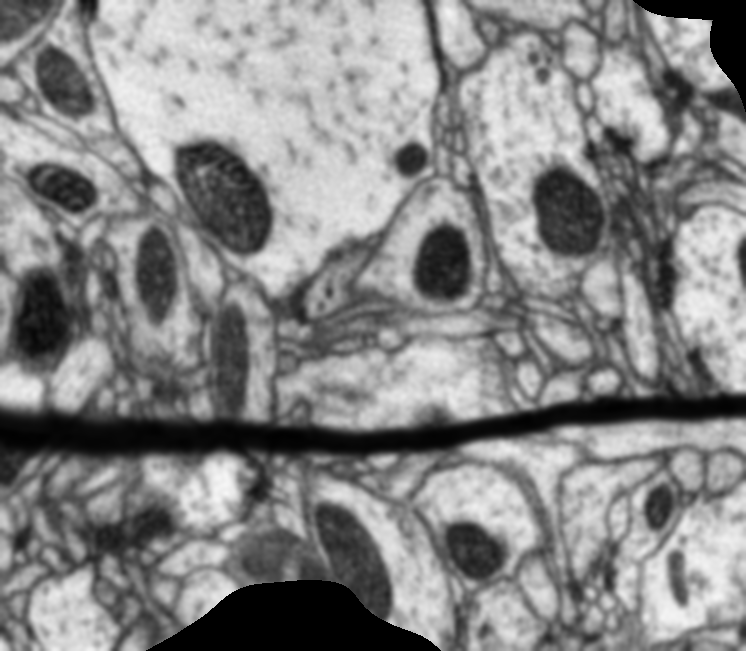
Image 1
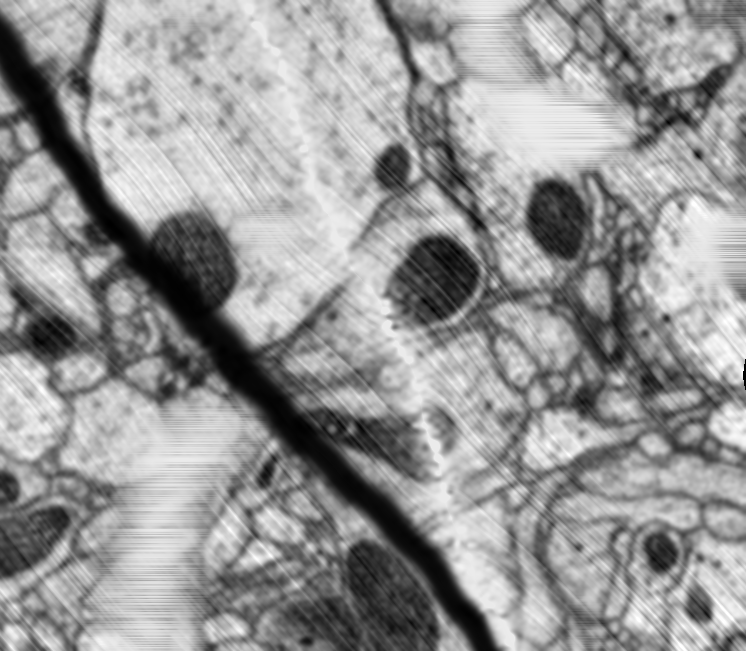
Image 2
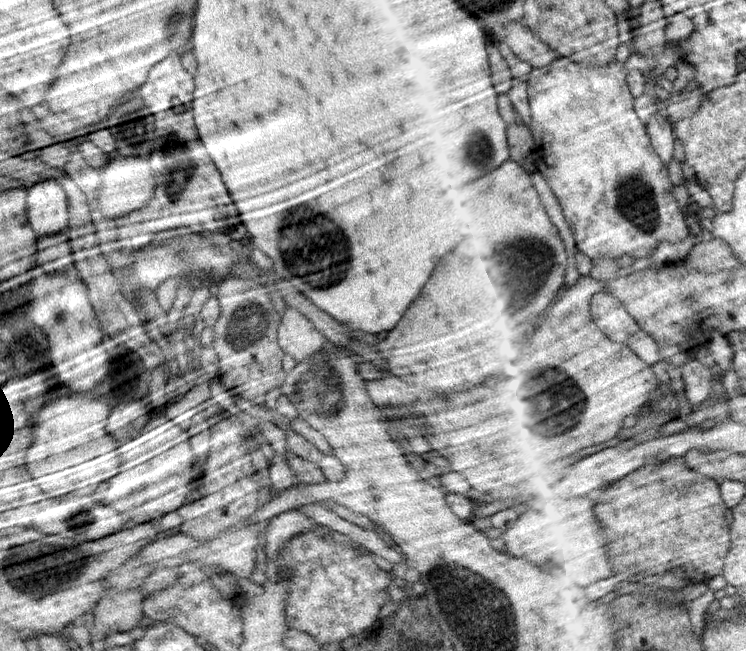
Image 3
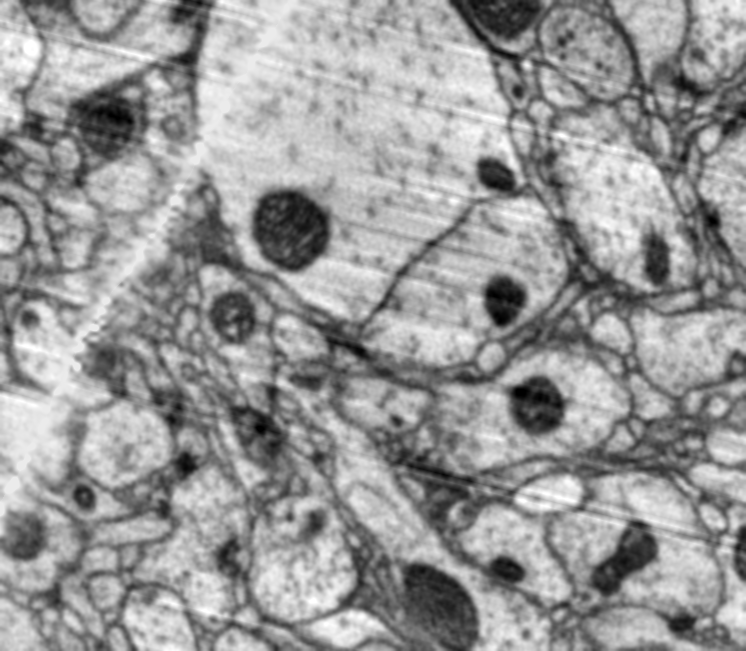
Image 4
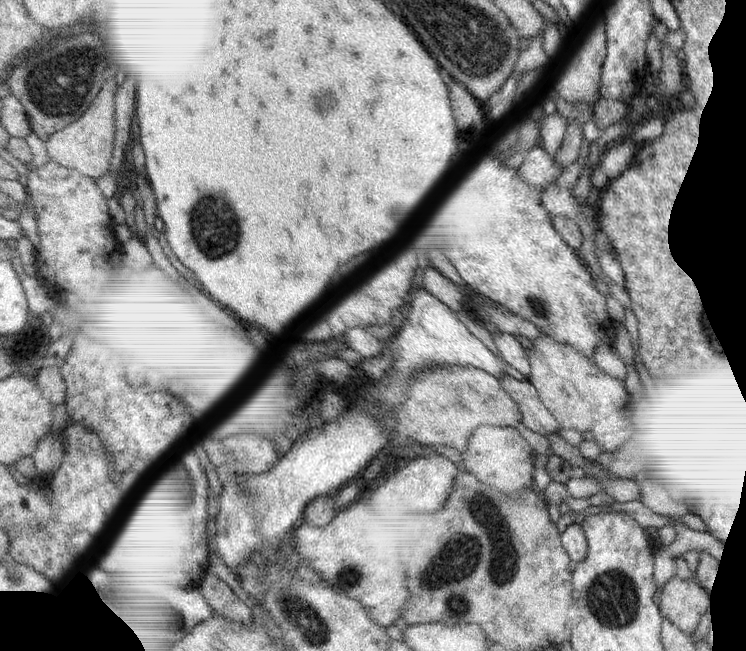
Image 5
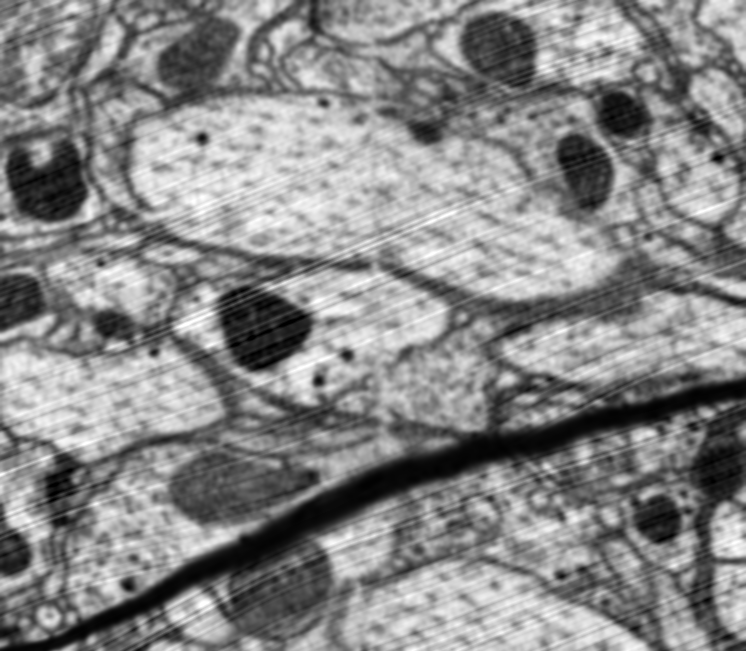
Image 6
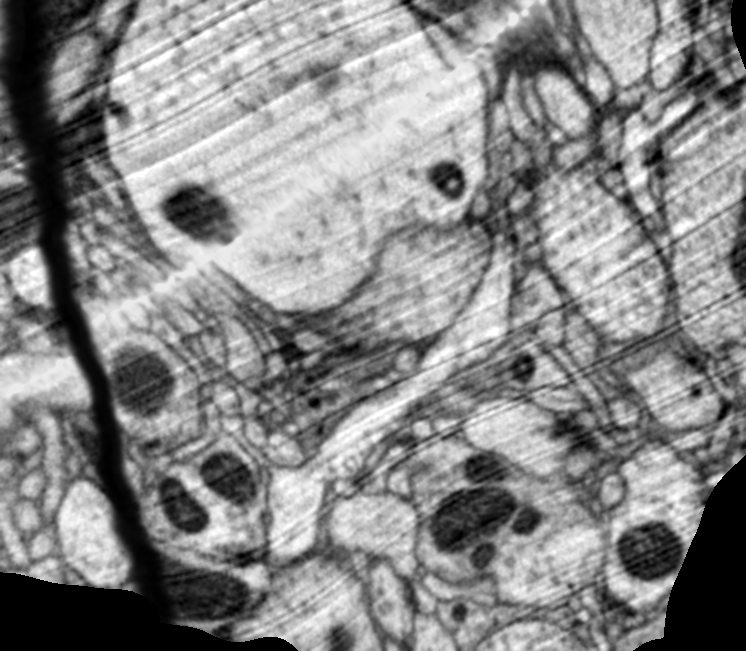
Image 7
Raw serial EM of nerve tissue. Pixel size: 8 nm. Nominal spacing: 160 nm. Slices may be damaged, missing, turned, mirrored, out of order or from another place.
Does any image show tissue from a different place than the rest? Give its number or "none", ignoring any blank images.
6

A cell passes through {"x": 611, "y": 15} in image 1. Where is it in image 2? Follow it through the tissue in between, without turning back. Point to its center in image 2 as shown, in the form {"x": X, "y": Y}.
{"x": 592, "y": 39}

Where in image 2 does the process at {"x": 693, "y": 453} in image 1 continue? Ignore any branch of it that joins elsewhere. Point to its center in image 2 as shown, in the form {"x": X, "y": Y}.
{"x": 679, "y": 513}

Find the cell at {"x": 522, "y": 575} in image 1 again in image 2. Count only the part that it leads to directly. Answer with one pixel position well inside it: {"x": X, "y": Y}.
{"x": 540, "y": 618}

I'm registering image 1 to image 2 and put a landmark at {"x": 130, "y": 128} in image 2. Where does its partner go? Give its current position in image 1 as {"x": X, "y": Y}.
{"x": 144, "y": 62}

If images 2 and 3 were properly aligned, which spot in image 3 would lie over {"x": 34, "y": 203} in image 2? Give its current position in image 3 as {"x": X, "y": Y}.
{"x": 100, "y": 211}

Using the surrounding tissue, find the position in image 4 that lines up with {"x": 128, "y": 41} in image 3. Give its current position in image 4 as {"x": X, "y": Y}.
{"x": 102, "y": 46}

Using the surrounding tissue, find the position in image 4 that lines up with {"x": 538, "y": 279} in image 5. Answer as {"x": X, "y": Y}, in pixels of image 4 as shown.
{"x": 662, "y": 255}

